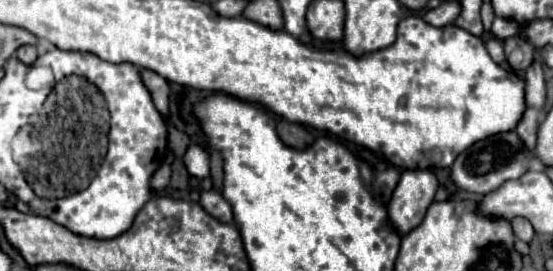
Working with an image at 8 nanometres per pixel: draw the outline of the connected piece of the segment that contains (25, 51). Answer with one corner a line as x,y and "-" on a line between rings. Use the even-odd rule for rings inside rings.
26,44
26,46
20,46
18,48
18,52
16,52
16,56
26,64
26,66
30,66
34,60
36,60
36,56
38,56
38,52
36,52
36,46
30,46
30,44

